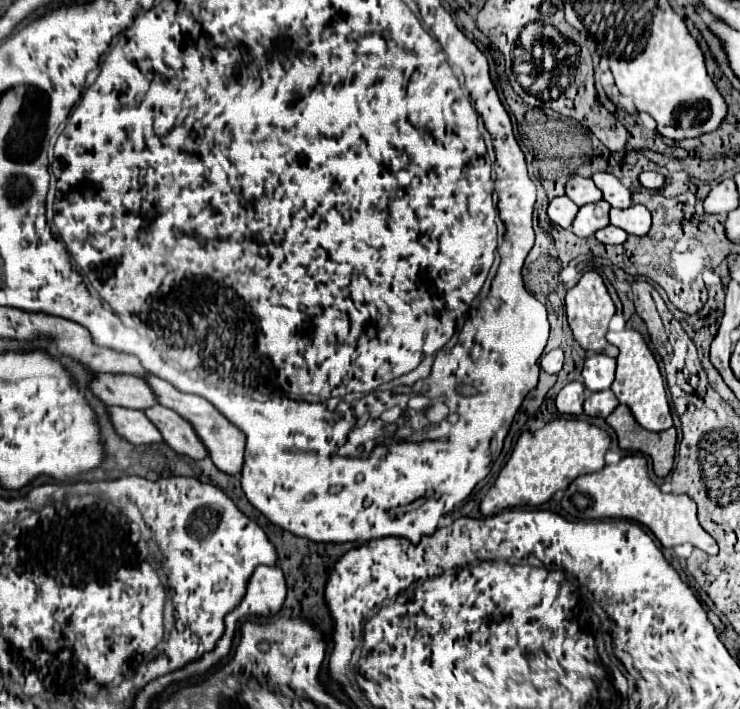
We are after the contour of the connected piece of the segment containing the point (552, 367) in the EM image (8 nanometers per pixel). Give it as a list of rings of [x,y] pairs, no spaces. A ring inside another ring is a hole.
[[[553,349],[547,355],[543,355],[541,359],[541,367],[547,373],[559,373],[563,367],[563,351],[561,349]]]

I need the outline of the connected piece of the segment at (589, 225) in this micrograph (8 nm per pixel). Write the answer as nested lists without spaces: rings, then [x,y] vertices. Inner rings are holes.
[[[595,201],[579,207],[579,213],[571,225],[571,231],[577,237],[591,237],[597,229],[603,229],[609,225],[609,209],[611,205],[607,201]]]

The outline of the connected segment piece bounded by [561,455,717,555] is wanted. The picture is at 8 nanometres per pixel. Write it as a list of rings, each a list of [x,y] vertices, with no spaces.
[[[625,455],[615,465],[605,465],[601,471],[577,477],[567,487],[561,507],[575,519],[631,519],[649,527],[663,547],[691,543],[709,555],[717,555],[715,539],[697,521],[695,501],[687,495],[661,493],[661,489],[647,475],[647,461],[643,455]]]

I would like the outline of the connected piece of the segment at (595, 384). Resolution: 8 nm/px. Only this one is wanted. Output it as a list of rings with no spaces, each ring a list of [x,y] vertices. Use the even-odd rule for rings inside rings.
[[[595,353],[585,359],[581,375],[583,375],[583,385],[589,391],[609,389],[615,379],[615,359],[607,357],[605,353]]]

